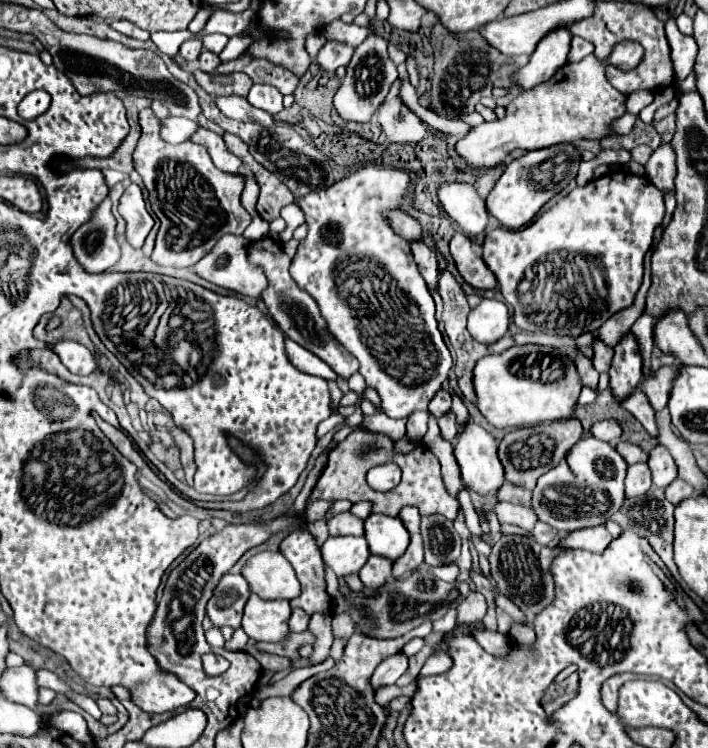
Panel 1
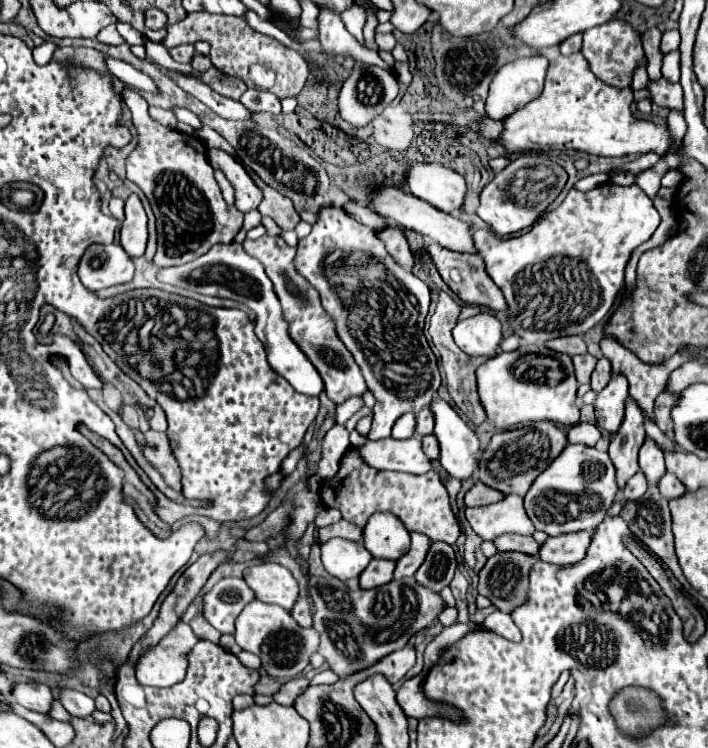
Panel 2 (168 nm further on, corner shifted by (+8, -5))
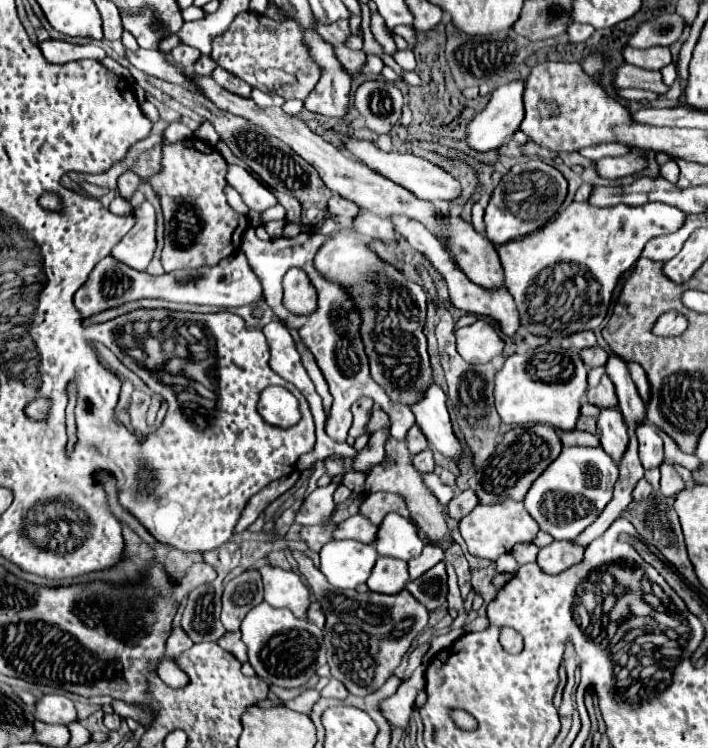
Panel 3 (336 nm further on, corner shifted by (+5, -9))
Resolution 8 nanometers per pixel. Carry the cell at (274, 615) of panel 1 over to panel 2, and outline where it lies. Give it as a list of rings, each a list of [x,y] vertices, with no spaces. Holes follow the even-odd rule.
[[[254,599],[244,607],[240,617],[236,619],[236,643],[254,655],[262,659],[262,669],[276,679],[294,679],[298,677],[310,663],[310,657],[318,651],[320,645],[320,635],[314,627],[300,627],[290,611],[262,603]]]

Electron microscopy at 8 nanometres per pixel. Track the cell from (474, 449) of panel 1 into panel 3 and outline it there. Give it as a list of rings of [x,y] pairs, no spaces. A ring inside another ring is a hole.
[[[431,385],[425,391],[425,397],[417,405],[413,405],[411,411],[415,413],[417,425],[421,427],[423,435],[429,439],[429,443],[439,453],[443,453],[449,461],[459,463],[463,459],[463,445],[457,439],[457,435],[453,433],[445,401],[447,401],[447,397],[441,391],[441,387]]]

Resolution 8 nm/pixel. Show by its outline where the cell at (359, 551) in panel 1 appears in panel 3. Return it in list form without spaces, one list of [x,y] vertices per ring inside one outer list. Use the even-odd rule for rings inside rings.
[[[329,541],[321,549],[321,573],[339,589],[355,589],[365,583],[377,561],[373,545],[359,541]]]

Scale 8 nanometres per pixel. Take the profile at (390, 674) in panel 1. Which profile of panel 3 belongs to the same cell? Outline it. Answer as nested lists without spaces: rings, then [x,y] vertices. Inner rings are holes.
[[[417,667],[415,669],[415,675],[407,681],[401,683],[401,687],[387,699],[383,699],[379,703],[379,711],[383,713],[383,717],[399,727],[399,729],[407,729],[409,727],[409,719],[411,719],[411,713],[415,709],[413,701],[415,701],[415,695],[425,687],[425,667]]]

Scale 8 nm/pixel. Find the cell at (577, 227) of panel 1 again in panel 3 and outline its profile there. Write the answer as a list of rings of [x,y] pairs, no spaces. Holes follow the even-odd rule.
[[[573,201],[539,231],[499,245],[497,251],[503,265],[505,287],[517,303],[521,327],[533,335],[547,337],[549,341],[563,339],[579,331],[597,329],[607,315],[611,295],[617,287],[619,277],[637,261],[645,243],[657,235],[677,231],[683,225],[683,221],[685,213],[665,203],[645,203],[639,207],[595,207],[591,203]]]

